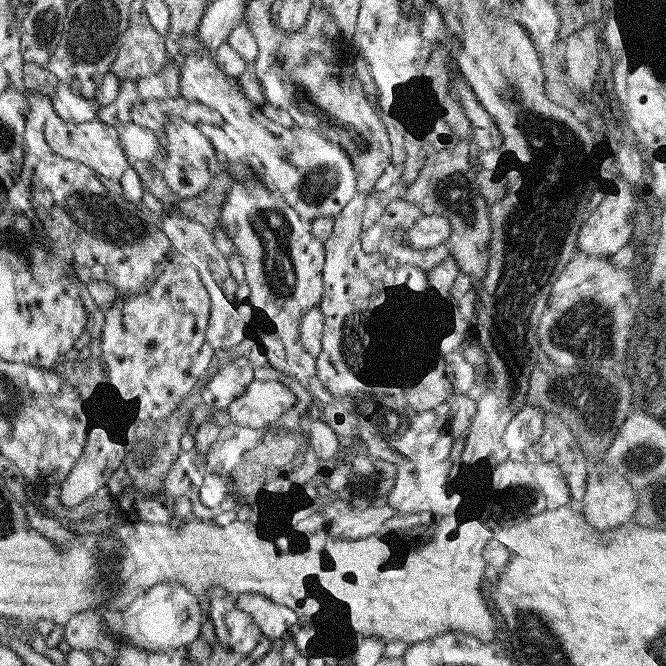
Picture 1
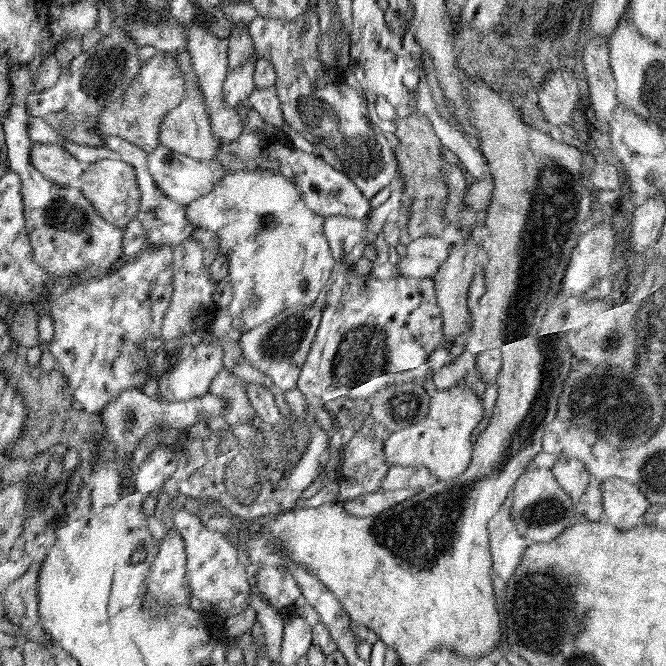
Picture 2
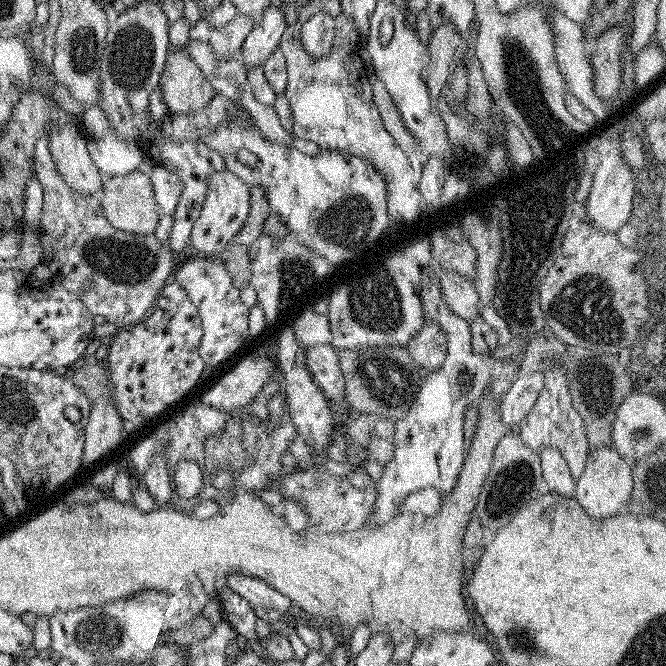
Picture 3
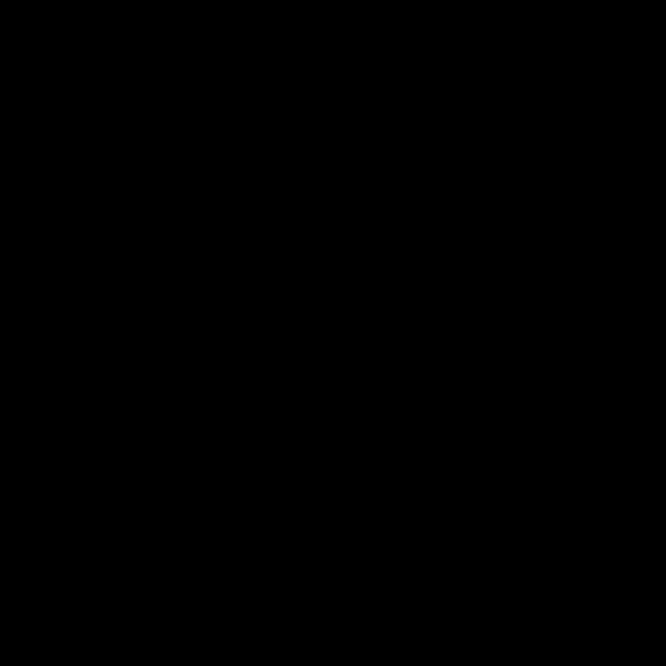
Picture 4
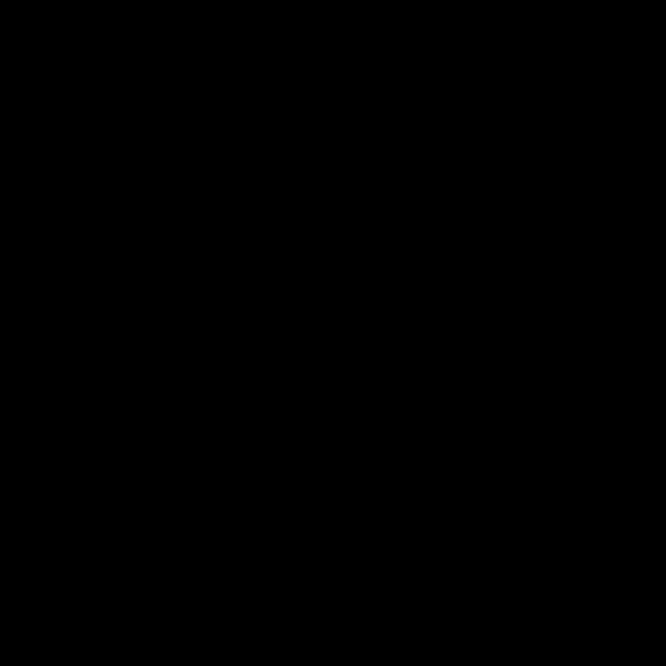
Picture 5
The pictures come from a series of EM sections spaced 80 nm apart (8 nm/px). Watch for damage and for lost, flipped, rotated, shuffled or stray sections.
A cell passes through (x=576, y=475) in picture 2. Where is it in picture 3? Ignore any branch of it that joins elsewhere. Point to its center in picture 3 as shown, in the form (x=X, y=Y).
(x=555, y=470)

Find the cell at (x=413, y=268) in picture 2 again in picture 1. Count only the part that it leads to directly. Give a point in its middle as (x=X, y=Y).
(x=430, y=231)

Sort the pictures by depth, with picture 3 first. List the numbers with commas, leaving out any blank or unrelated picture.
3, 1, 2

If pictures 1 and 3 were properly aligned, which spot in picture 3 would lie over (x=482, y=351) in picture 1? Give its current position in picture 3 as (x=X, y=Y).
(x=491, y=315)

